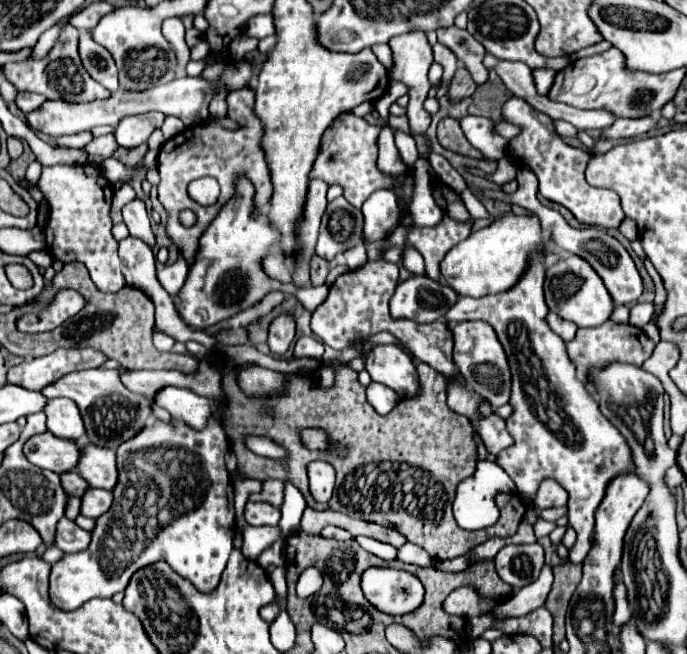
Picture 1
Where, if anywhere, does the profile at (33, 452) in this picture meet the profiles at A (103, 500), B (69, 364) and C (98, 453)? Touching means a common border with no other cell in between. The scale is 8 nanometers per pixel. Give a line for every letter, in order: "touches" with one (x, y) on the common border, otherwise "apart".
A: apart
B: apart
C: touches (79, 456)

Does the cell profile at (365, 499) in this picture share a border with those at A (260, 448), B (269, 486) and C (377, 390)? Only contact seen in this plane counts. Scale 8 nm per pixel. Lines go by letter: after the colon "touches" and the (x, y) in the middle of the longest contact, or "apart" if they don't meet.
A: touches (263, 455)
B: touches (273, 478)
C: touches (375, 409)

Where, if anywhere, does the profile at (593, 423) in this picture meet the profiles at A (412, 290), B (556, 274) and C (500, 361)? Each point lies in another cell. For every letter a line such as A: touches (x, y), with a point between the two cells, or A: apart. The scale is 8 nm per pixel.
A: touches (450, 306)
B: touches (543, 288)
C: touches (500, 345)

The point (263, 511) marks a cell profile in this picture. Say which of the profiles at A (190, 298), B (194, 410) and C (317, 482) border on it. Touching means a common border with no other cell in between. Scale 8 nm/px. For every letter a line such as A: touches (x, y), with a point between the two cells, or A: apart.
A: apart
B: apart
C: apart

